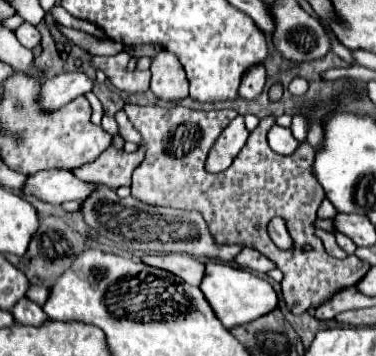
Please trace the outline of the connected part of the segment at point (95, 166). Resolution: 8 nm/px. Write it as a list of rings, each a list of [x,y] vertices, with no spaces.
[[[109,146],[99,160],[81,166],[79,170],[73,170],[77,178],[83,178],[87,182],[99,182],[109,186],[111,190],[117,190],[119,186],[131,186],[131,174],[133,170],[143,162],[145,150],[127,154],[125,150]]]

